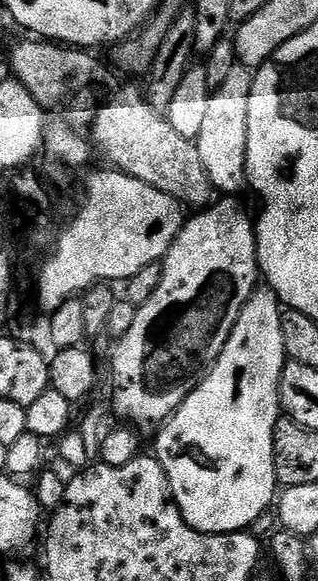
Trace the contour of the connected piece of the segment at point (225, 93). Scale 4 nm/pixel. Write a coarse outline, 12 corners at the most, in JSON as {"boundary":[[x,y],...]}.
{"boundary":[[253,71],[213,91],[195,144],[215,191],[247,187]]}

